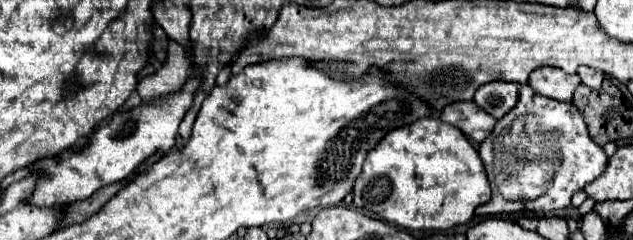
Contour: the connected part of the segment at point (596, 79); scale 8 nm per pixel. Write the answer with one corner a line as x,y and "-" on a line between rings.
581,65
581,69
579,69
577,73
579,73
581,81
583,81
587,87
591,87
591,89
599,89
601,83
603,83
603,77
605,77
601,71
597,71
597,69
593,69
593,67
587,67
587,65

